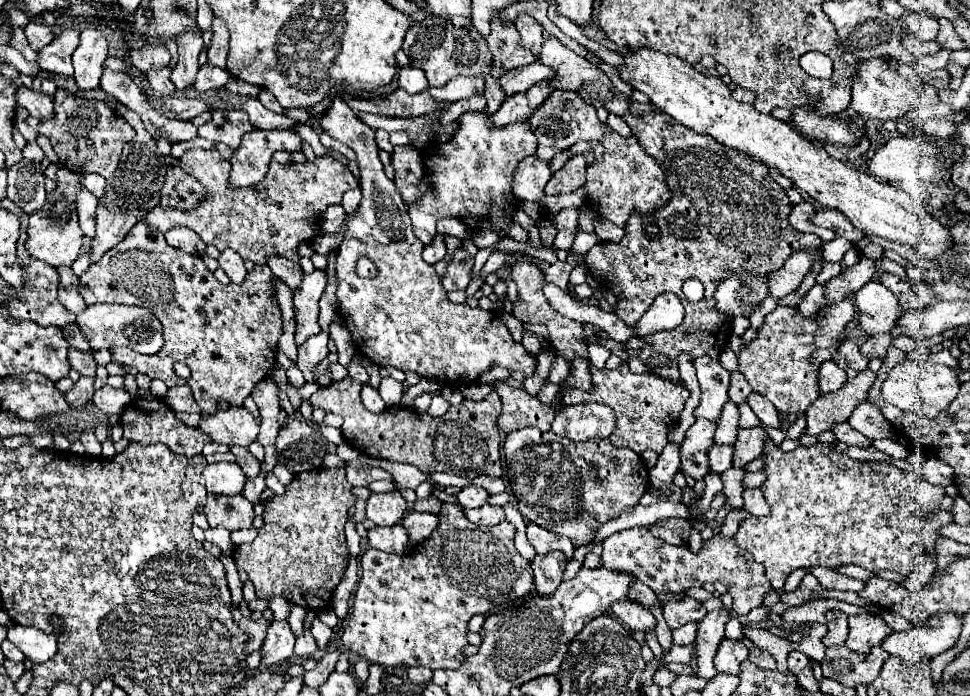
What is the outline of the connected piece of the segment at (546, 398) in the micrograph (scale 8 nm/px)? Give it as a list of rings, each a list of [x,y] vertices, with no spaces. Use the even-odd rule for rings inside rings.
[[[546,380],[544,384],[542,384],[542,390],[540,390],[540,394],[538,394],[538,398],[540,398],[540,402],[542,404],[550,404],[550,400],[554,400],[554,396],[558,394],[558,386],[556,384],[552,384],[550,380]]]

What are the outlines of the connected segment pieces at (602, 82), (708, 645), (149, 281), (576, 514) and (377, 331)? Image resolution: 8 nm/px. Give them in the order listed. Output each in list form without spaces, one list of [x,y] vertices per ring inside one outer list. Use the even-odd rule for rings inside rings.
[[[556,38],[544,42],[540,62],[556,70],[556,76],[552,78],[556,88],[590,96],[594,108],[604,108],[610,114],[624,118],[632,128],[632,134],[640,140],[638,144],[644,152],[652,156],[666,174],[672,198],[660,208],[660,212],[652,214],[652,222],[646,222],[644,216],[632,212],[624,226],[624,238],[616,244],[598,242],[584,256],[584,262],[590,276],[618,298],[618,308],[614,312],[630,326],[642,318],[658,294],[680,294],[686,310],[684,322],[672,332],[646,336],[644,340],[648,346],[640,350],[640,356],[646,362],[650,354],[664,352],[672,366],[650,370],[660,378],[682,384],[676,368],[678,352],[688,352],[694,360],[704,354],[718,356],[728,344],[730,320],[720,312],[714,312],[712,294],[718,280],[736,276],[738,272],[758,272],[758,276],[770,274],[782,268],[792,252],[806,246],[822,246],[822,240],[814,234],[802,234],[790,226],[788,216],[792,212],[792,202],[786,196],[786,190],[770,176],[766,164],[738,152],[736,148],[726,148],[710,136],[682,128],[682,124],[670,120],[664,112],[650,110],[648,114],[632,114],[632,98],[624,96],[600,68],[574,54]],[[652,224],[660,230],[656,238],[646,236],[646,226]],[[684,278],[698,278],[704,284],[704,298],[700,302],[694,304],[684,300],[680,290]]]
[[[722,608],[718,612],[708,612],[706,618],[698,624],[698,632],[696,632],[696,646],[694,646],[694,654],[698,660],[698,676],[710,680],[716,674],[714,668],[714,656],[716,656],[716,648],[724,638],[724,626],[728,622],[728,610]]]
[[[138,222],[138,224],[126,234],[126,238],[124,238],[120,244],[116,244],[114,248],[110,248],[110,252],[106,252],[106,256],[102,256],[96,264],[92,264],[92,266],[80,276],[80,294],[84,296],[86,304],[98,304],[98,302],[108,302],[108,304],[134,304],[134,306],[144,306],[144,308],[152,310],[152,312],[158,316],[158,320],[162,322],[162,326],[164,326],[164,332],[162,332],[162,334],[164,334],[164,346],[162,346],[162,350],[160,350],[158,354],[146,356],[146,354],[140,354],[128,347],[114,347],[110,349],[112,360],[119,364],[123,363],[128,367],[134,367],[138,372],[148,374],[150,378],[160,378],[160,380],[166,382],[166,386],[178,386],[178,384],[182,384],[182,378],[178,378],[178,376],[174,374],[172,366],[174,366],[174,362],[186,362],[186,364],[190,366],[190,370],[192,370],[192,376],[190,376],[188,384],[192,386],[192,392],[194,392],[194,396],[196,396],[198,406],[200,406],[202,412],[208,416],[208,414],[214,414],[214,412],[220,410],[218,404],[220,404],[222,400],[226,400],[228,404],[242,404],[244,398],[252,392],[254,384],[260,382],[260,380],[264,380],[264,378],[270,374],[272,366],[276,364],[278,338],[280,338],[282,332],[284,332],[284,324],[282,324],[280,304],[278,304],[278,300],[276,300],[276,296],[274,296],[274,292],[276,292],[274,280],[276,280],[274,272],[264,264],[264,266],[256,266],[252,272],[248,272],[248,276],[246,276],[246,280],[244,280],[242,284],[228,284],[228,286],[224,286],[224,284],[220,284],[220,282],[214,278],[214,274],[204,266],[202,256],[186,254],[186,252],[182,252],[182,250],[178,250],[178,248],[172,248],[172,246],[164,240],[164,234],[162,234],[162,232],[158,232],[158,230],[154,230],[154,228],[150,228],[150,226],[142,224],[142,222]]]
[[[522,428],[520,432],[510,432],[506,436],[504,454],[508,462],[510,488],[518,500],[518,512],[526,520],[552,530],[554,534],[568,536],[576,548],[590,544],[604,522],[618,518],[628,508],[634,508],[640,502],[642,494],[650,488],[648,466],[642,456],[632,452],[630,448],[612,446],[608,438],[574,444],[572,440],[566,440],[562,436],[554,436],[554,432]]]
[[[340,96],[330,102],[322,116],[316,116],[316,126],[352,148],[360,170],[362,202],[358,212],[346,218],[346,234],[336,256],[340,282],[336,298],[356,350],[378,366],[394,366],[404,372],[412,370],[420,376],[432,376],[444,382],[474,382],[482,372],[494,366],[534,374],[536,356],[526,352],[524,346],[512,338],[494,312],[448,302],[434,266],[422,260],[424,244],[410,228],[404,200],[394,182],[384,174],[372,128],[360,122]],[[362,256],[374,262],[378,270],[374,278],[356,274],[356,262]]]

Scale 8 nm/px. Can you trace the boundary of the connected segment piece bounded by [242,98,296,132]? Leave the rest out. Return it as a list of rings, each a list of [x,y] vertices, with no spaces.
[[[250,98],[244,106],[242,106],[248,116],[250,116],[250,122],[254,122],[254,126],[258,129],[264,130],[289,130],[296,132],[294,125],[295,122],[284,116],[284,114],[276,114],[266,110],[258,98]]]

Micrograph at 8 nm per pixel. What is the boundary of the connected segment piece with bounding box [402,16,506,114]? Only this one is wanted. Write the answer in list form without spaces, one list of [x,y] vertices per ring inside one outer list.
[[[426,16],[424,20],[416,22],[409,28],[402,50],[410,58],[412,66],[418,66],[426,72],[430,86],[442,86],[458,74],[460,76],[474,76],[476,74],[476,76],[484,77],[486,99],[484,113],[492,114],[497,111],[506,98],[498,80],[494,79],[486,70],[486,66],[492,62],[492,54],[486,46],[486,40],[480,38],[480,34],[476,32],[474,26],[472,28],[454,28],[452,24],[438,20],[438,16]]]

